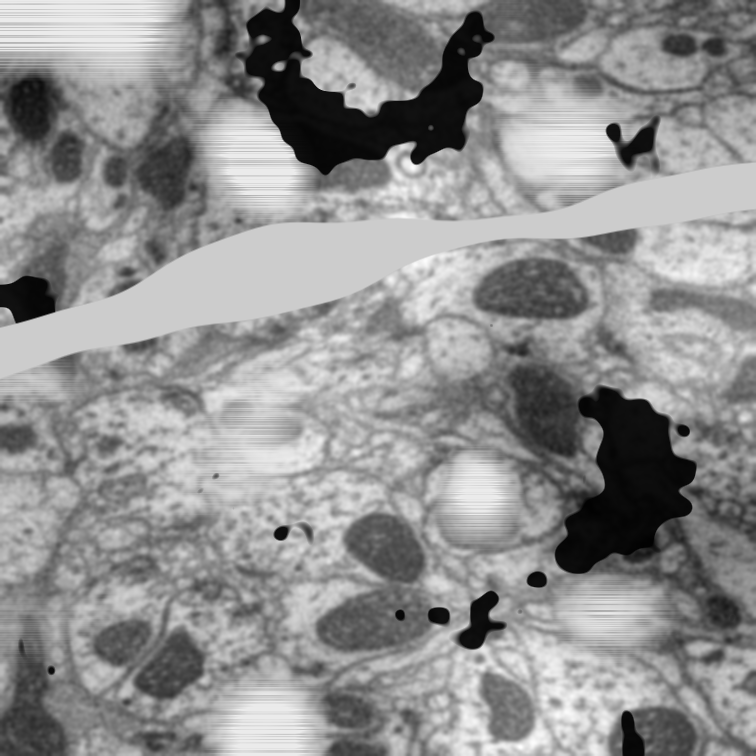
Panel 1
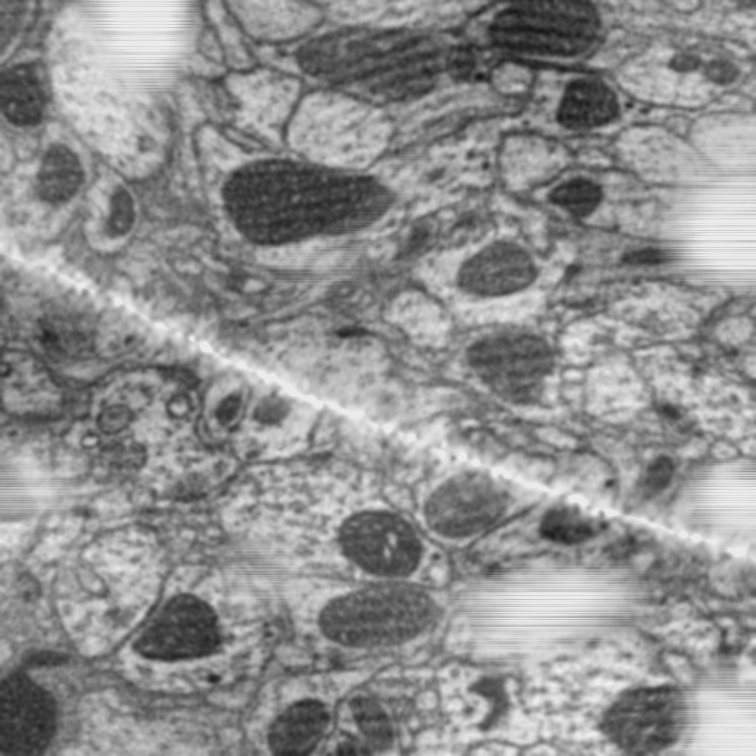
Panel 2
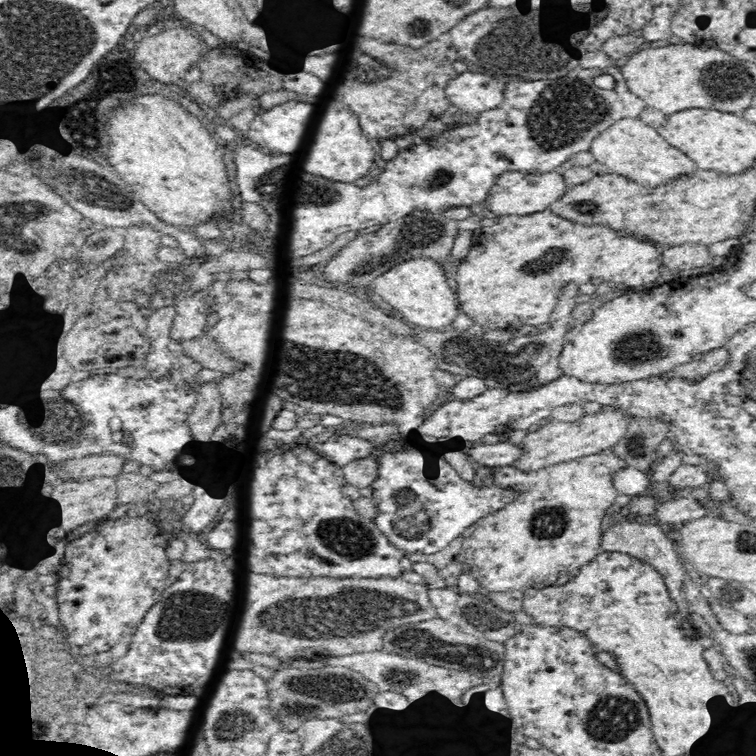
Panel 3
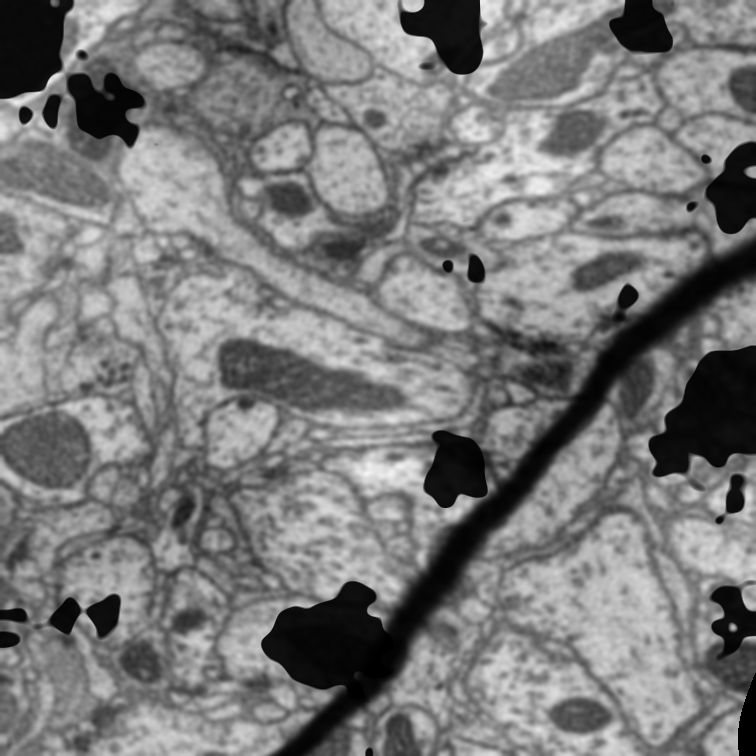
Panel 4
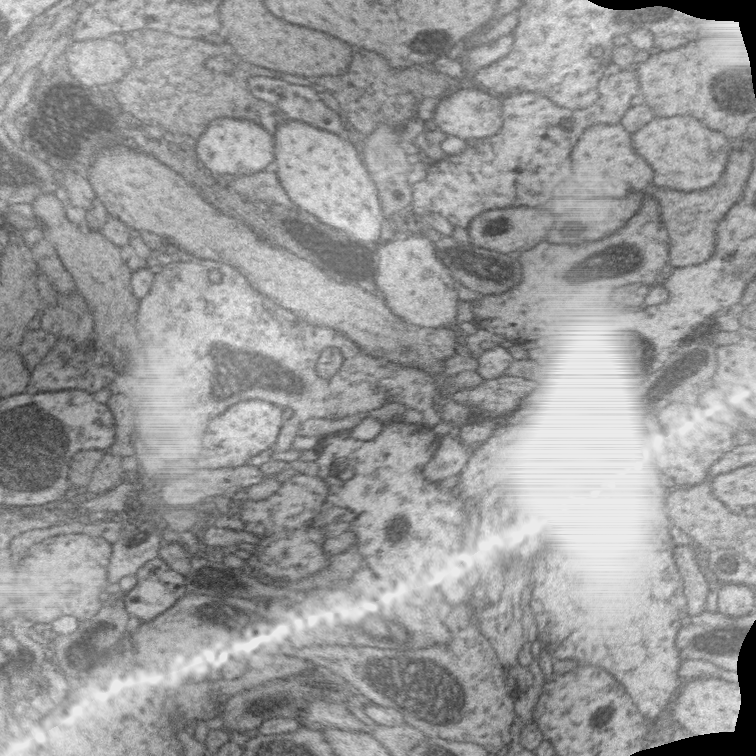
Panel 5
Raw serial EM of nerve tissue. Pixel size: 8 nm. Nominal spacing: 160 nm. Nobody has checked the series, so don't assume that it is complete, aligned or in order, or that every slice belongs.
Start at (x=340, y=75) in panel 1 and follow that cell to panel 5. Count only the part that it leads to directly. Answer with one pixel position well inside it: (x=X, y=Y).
(x=322, y=171)

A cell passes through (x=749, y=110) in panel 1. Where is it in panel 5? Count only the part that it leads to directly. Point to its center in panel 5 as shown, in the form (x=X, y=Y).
(x=684, y=155)

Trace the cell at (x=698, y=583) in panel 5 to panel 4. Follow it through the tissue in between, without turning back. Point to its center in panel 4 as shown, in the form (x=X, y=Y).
(x=676, y=585)

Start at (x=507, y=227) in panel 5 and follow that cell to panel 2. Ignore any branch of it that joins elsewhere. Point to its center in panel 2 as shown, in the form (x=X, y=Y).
(x=525, y=163)

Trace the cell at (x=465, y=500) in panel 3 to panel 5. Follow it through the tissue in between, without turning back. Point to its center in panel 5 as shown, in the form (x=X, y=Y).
(x=416, y=532)

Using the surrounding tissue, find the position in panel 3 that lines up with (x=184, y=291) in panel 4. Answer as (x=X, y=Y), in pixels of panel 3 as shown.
(x=206, y=288)

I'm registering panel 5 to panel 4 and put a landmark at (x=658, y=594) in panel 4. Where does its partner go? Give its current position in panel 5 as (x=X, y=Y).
(x=667, y=570)

